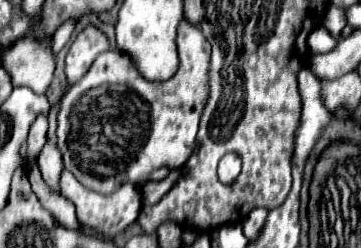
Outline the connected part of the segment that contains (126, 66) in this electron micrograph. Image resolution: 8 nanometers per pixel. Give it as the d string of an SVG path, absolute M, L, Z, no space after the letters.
M186 19L178 27L178 55L180 69L176 77L162 85L150 85L150 81L142 81L142 77L138 77L138 71L130 65L126 55L118 55L116 51L100 53L88 73L62 95L58 107L56 145L62 153L64 169L68 169L86 189L110 195L124 183L146 181L154 169L178 169L188 161L194 151L194 137L198 133L198 121L208 93L206 69L210 63L210 43L202 37L202 31L188 25Z

